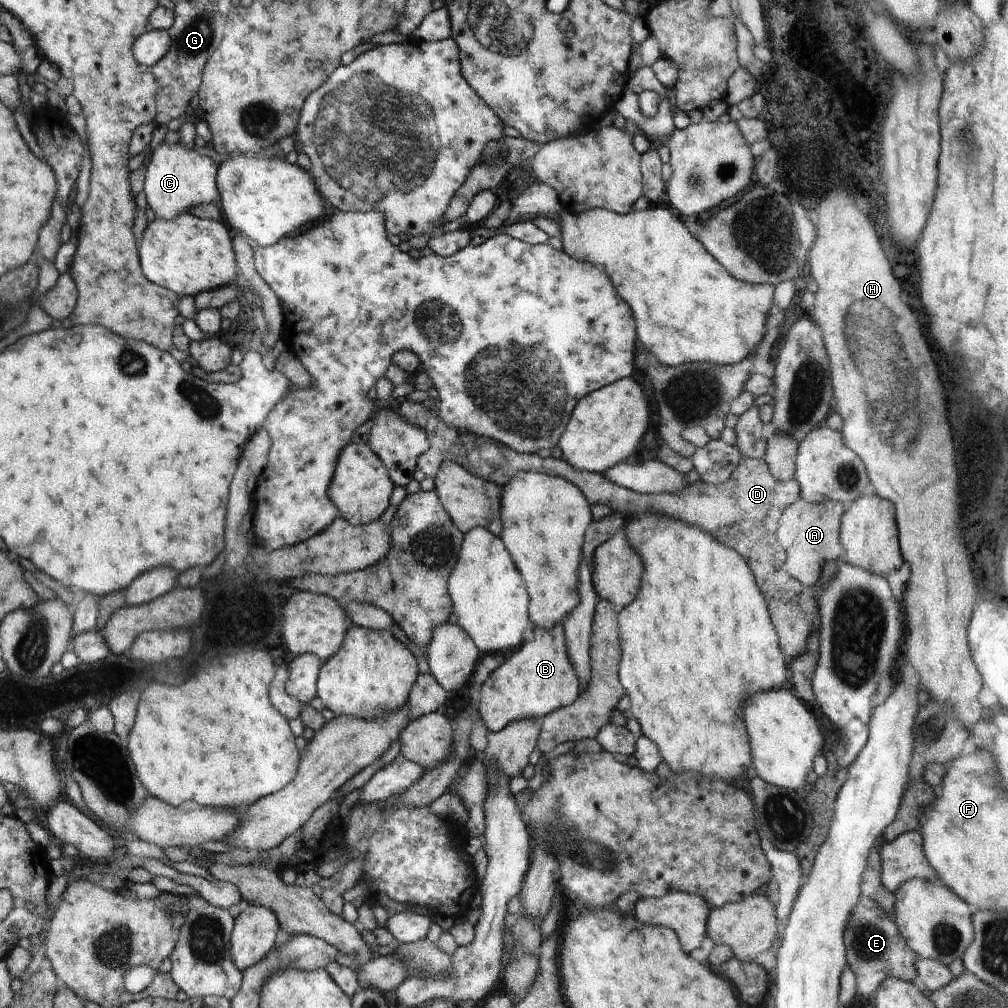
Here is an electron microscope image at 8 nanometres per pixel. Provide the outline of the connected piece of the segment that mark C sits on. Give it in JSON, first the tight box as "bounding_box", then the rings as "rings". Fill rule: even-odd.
{"bounding_box":[142,143,219,219],"rings":[[[160,143],[152,151],[142,192],[144,205],[150,206],[156,217],[171,219],[187,212],[187,208],[218,203],[219,192],[216,184],[218,162],[213,157],[205,157],[184,143]]]}

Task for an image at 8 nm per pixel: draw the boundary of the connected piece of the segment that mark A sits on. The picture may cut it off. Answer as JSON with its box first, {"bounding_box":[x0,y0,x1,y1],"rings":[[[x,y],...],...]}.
{"bounding_box":[776,497,846,587],"rings":[[[798,497],[795,503],[784,509],[776,531],[779,548],[788,554],[785,563],[779,564],[784,572],[796,578],[803,587],[813,587],[823,575],[824,562],[844,558],[845,550],[840,542],[841,516],[846,506],[834,501],[820,501],[809,503]]]}

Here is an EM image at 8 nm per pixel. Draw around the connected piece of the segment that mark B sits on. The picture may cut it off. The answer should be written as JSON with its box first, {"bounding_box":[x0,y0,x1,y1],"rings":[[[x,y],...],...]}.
{"bounding_box":[475,623,581,731],"rings":[[[556,623],[552,628],[535,627],[534,640],[523,642],[517,649],[506,655],[505,661],[498,667],[488,680],[481,686],[480,692],[475,695],[479,714],[484,720],[488,731],[502,730],[509,722],[518,719],[542,719],[549,712],[572,704],[581,693],[579,678],[571,667],[569,659],[565,628],[562,623]]]}

